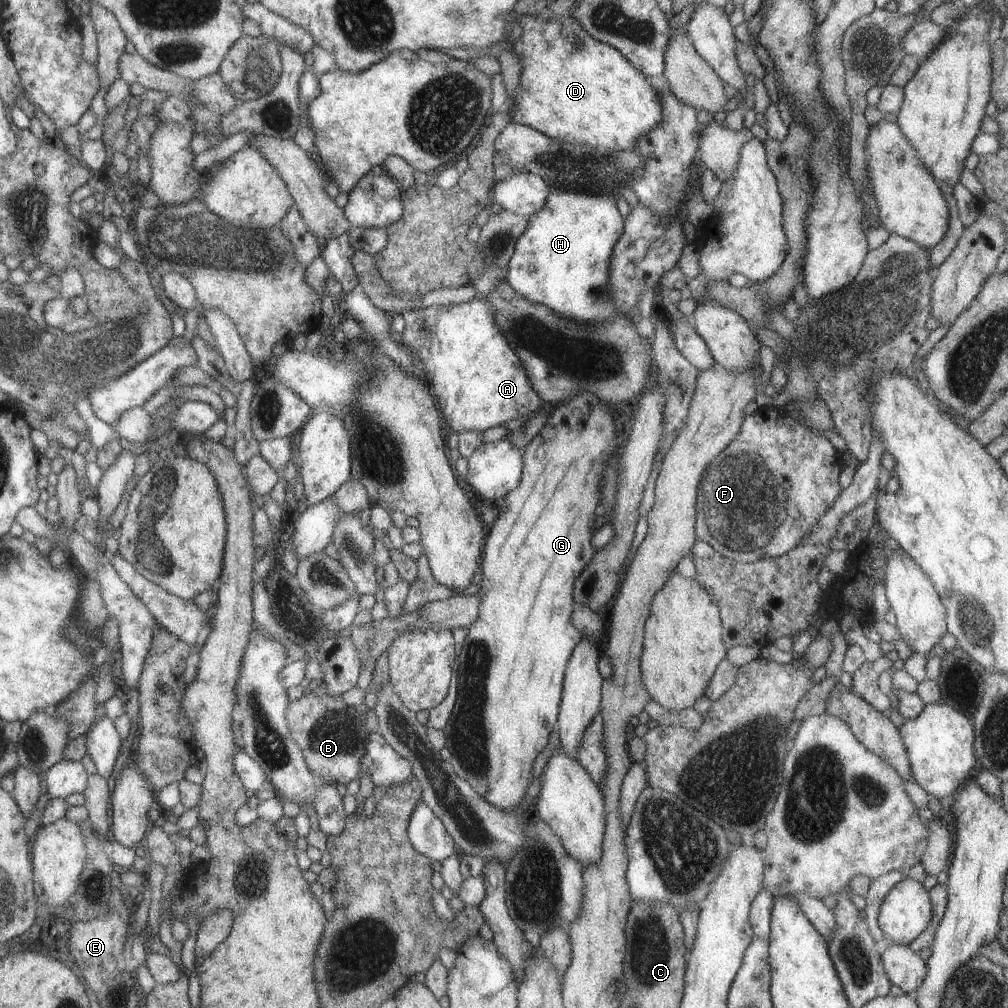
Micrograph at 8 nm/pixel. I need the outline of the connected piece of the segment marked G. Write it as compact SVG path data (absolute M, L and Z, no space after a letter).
M579 394L573 399L563 401L554 412L551 412L545 428L541 430L523 448L523 469L517 488L511 490L496 505L498 509L497 518L487 534L481 560L481 582L479 583L480 606L477 619L471 624L469 632L465 634L463 647L459 656L456 657L458 690L451 717L443 728L446 742L444 748L451 753L451 764L453 771L465 780L475 793L478 793L488 804L497 809L513 811L519 807L525 799L529 784L531 783L531 772L533 760L547 746L549 734L558 725L557 718L560 708L564 671L575 646L582 640L582 635L571 625L571 612L574 601L572 600L572 585L581 574L584 567L593 559L598 552L591 546L591 525L597 517L599 510L599 484L602 482L607 460L611 457L616 447L615 434L613 434L613 420L605 406L591 394Z

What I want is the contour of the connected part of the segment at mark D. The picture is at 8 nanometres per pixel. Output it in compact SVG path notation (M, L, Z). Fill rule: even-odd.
M520 14L515 15L519 18L519 22L522 28L521 36L515 44L512 46L513 52L519 57L522 64L522 72L520 80L513 98L514 103L513 112L510 114L510 119L514 123L519 125L528 125L530 128L541 132L544 136L551 138L552 140L562 141L563 143L578 143L579 145L586 145L587 147L597 148L599 150L607 150L613 152L613 154L621 153L622 151L631 151L638 139L645 137L648 131L654 130L657 124L662 120L662 107L660 104L660 96L658 92L651 87L651 84L645 80L644 75L638 72L627 60L623 57L621 52L618 52L615 48L608 46L607 44L598 42L590 36L589 33L583 29L579 22L571 17L555 17L550 20L543 20L541 14L535 18L531 16L523 16Z

